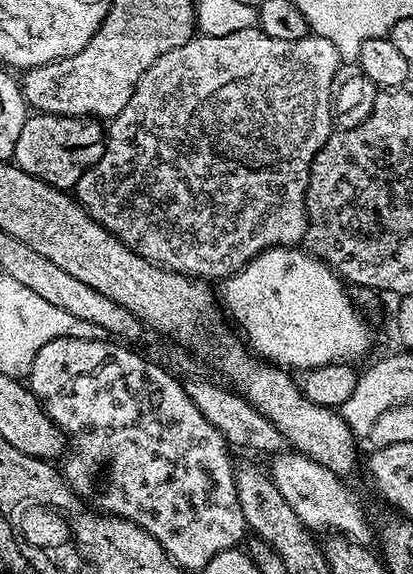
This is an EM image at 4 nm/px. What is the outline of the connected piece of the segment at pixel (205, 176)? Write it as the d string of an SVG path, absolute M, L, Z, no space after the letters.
M255 27L236 31L232 35L191 37L188 43L176 47L176 51L160 55L160 59L144 71L132 99L128 99L128 107L124 107L124 111L109 122L104 155L78 180L78 204L93 221L99 221L109 233L115 233L136 255L148 259L153 265L185 273L187 277L225 279L232 273L238 273L254 256L266 249L297 246L306 235L306 188L310 182L310 168L332 132L332 82L339 76L338 65L337 48L328 39L315 35L295 41L272 39Z

